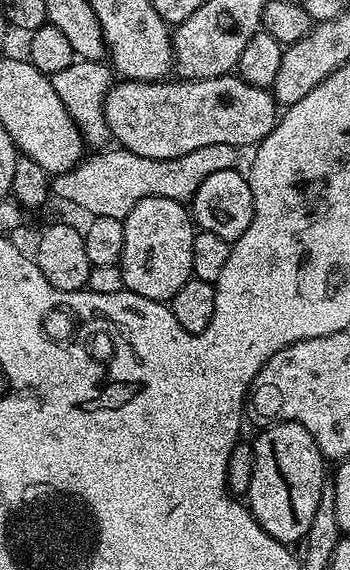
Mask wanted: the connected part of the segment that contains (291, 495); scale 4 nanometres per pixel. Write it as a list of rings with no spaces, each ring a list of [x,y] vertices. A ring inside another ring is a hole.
[[[292,420],[272,422],[257,434],[256,440],[251,441],[252,446],[252,473],[250,474],[250,486],[246,493],[246,503],[252,512],[252,517],[278,542],[289,546],[303,541],[310,530],[310,522],[318,514],[318,502],[322,498],[322,490],[326,487],[324,480],[324,467],[326,461],[324,455],[318,450],[314,438],[301,424]]]

